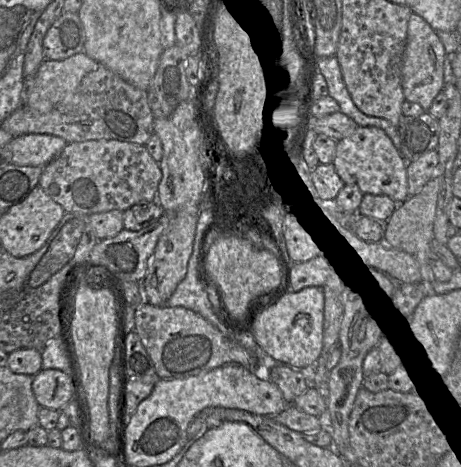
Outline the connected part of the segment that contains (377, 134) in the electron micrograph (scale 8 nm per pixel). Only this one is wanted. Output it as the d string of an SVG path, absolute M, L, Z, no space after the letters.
M359 126L350 136L337 141L333 164L345 184L357 185L364 194L387 195L396 203L409 197L407 162L379 127Z

